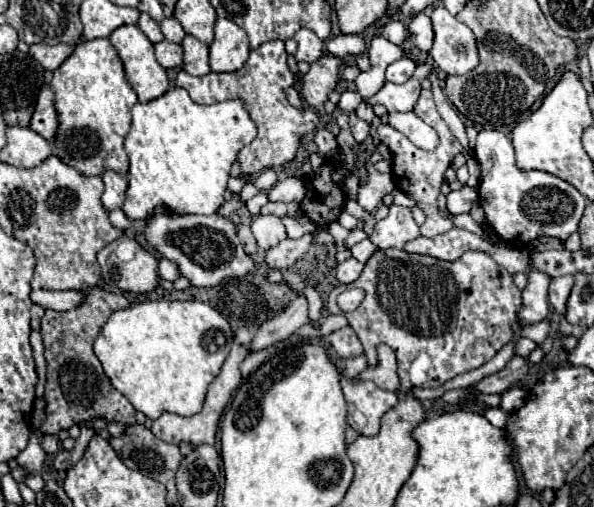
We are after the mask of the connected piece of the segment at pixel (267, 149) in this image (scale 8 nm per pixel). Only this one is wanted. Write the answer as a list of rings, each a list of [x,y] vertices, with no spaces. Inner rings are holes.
[[[269,41],[257,49],[251,49],[247,63],[239,71],[233,71],[233,73],[211,71],[203,77],[193,77],[181,69],[175,79],[175,85],[187,89],[191,99],[201,105],[211,105],[217,101],[227,101],[227,99],[237,99],[237,97],[245,99],[249,115],[257,123],[259,133],[253,139],[253,143],[249,143],[247,147],[239,151],[237,159],[241,163],[241,171],[251,175],[251,173],[259,173],[261,169],[293,161],[301,145],[301,137],[313,129],[317,131],[321,125],[319,117],[311,109],[299,111],[287,101],[285,89],[289,89],[293,81],[295,79],[287,67],[287,53],[283,47],[283,41]]]

